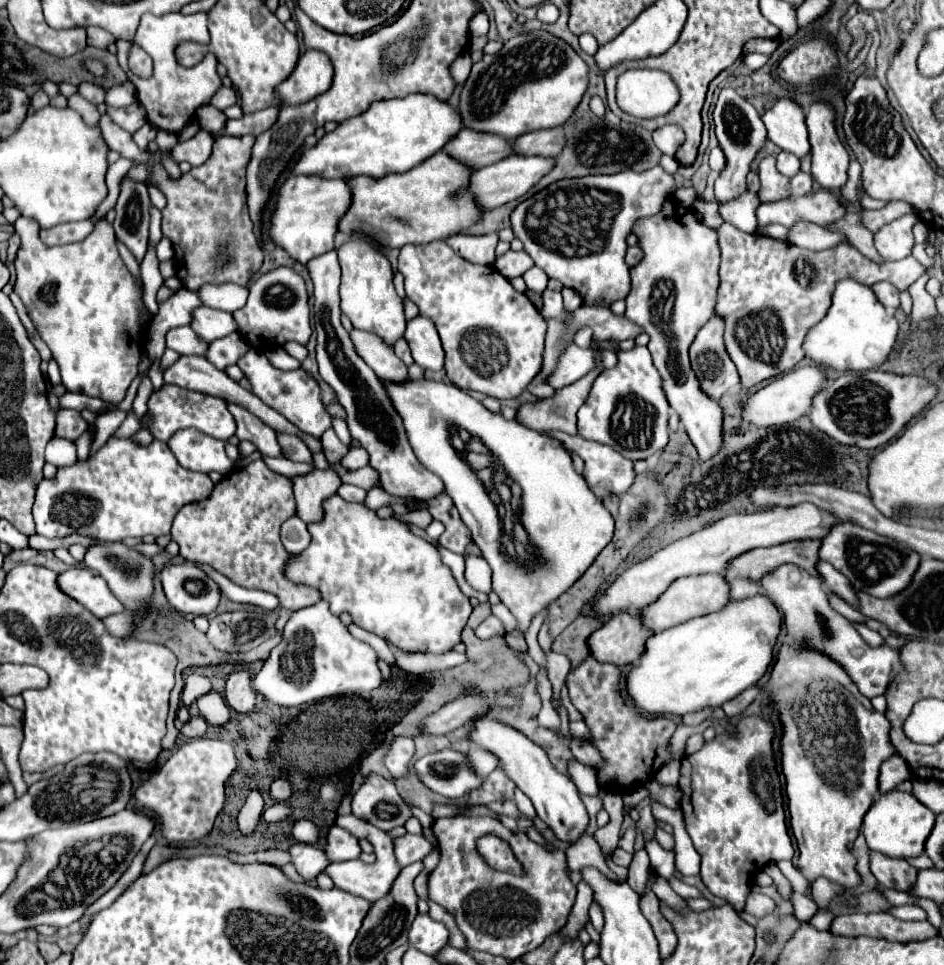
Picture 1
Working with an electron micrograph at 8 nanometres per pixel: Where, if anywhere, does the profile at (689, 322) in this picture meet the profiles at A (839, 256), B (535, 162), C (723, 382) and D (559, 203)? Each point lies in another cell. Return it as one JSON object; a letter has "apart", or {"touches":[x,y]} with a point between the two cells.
{"A":{"touches":[718,271]},"B":"apart","C":{"touches":[692,368]},"D":{"touches":[650,215]}}

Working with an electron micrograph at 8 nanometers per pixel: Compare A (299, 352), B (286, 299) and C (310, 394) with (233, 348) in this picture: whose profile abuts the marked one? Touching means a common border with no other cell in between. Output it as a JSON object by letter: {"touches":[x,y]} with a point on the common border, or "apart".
{"A":"apart","B":{"touches":[244,337]},"C":{"touches":[243,355]}}

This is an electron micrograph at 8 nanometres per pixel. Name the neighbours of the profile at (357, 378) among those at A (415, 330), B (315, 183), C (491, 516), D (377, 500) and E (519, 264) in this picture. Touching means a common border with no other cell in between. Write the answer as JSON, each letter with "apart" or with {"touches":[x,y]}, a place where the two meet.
{"A":"apart","B":{"touches":[319,255]},"C":{"touches":[409,441]},"D":{"touches":[394,495]},"E":"apart"}

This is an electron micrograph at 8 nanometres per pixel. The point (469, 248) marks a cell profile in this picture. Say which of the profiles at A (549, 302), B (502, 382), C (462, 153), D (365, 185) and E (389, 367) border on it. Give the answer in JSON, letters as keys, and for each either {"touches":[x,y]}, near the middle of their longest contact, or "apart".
{"A":"apart","B":{"touches":[464,257]},"C":"apart","D":{"touches":[451,235]},"E":"apart"}

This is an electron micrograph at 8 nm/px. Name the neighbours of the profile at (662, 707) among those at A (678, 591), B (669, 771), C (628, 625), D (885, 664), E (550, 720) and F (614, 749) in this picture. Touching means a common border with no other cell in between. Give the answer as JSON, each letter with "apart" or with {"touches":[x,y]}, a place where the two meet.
{"A":{"touches":[690,619]},"B":"apart","C":{"touches":[643,648]},"D":{"touches":[772,601]},"E":"apart","F":{"touches":[654,716]}}

